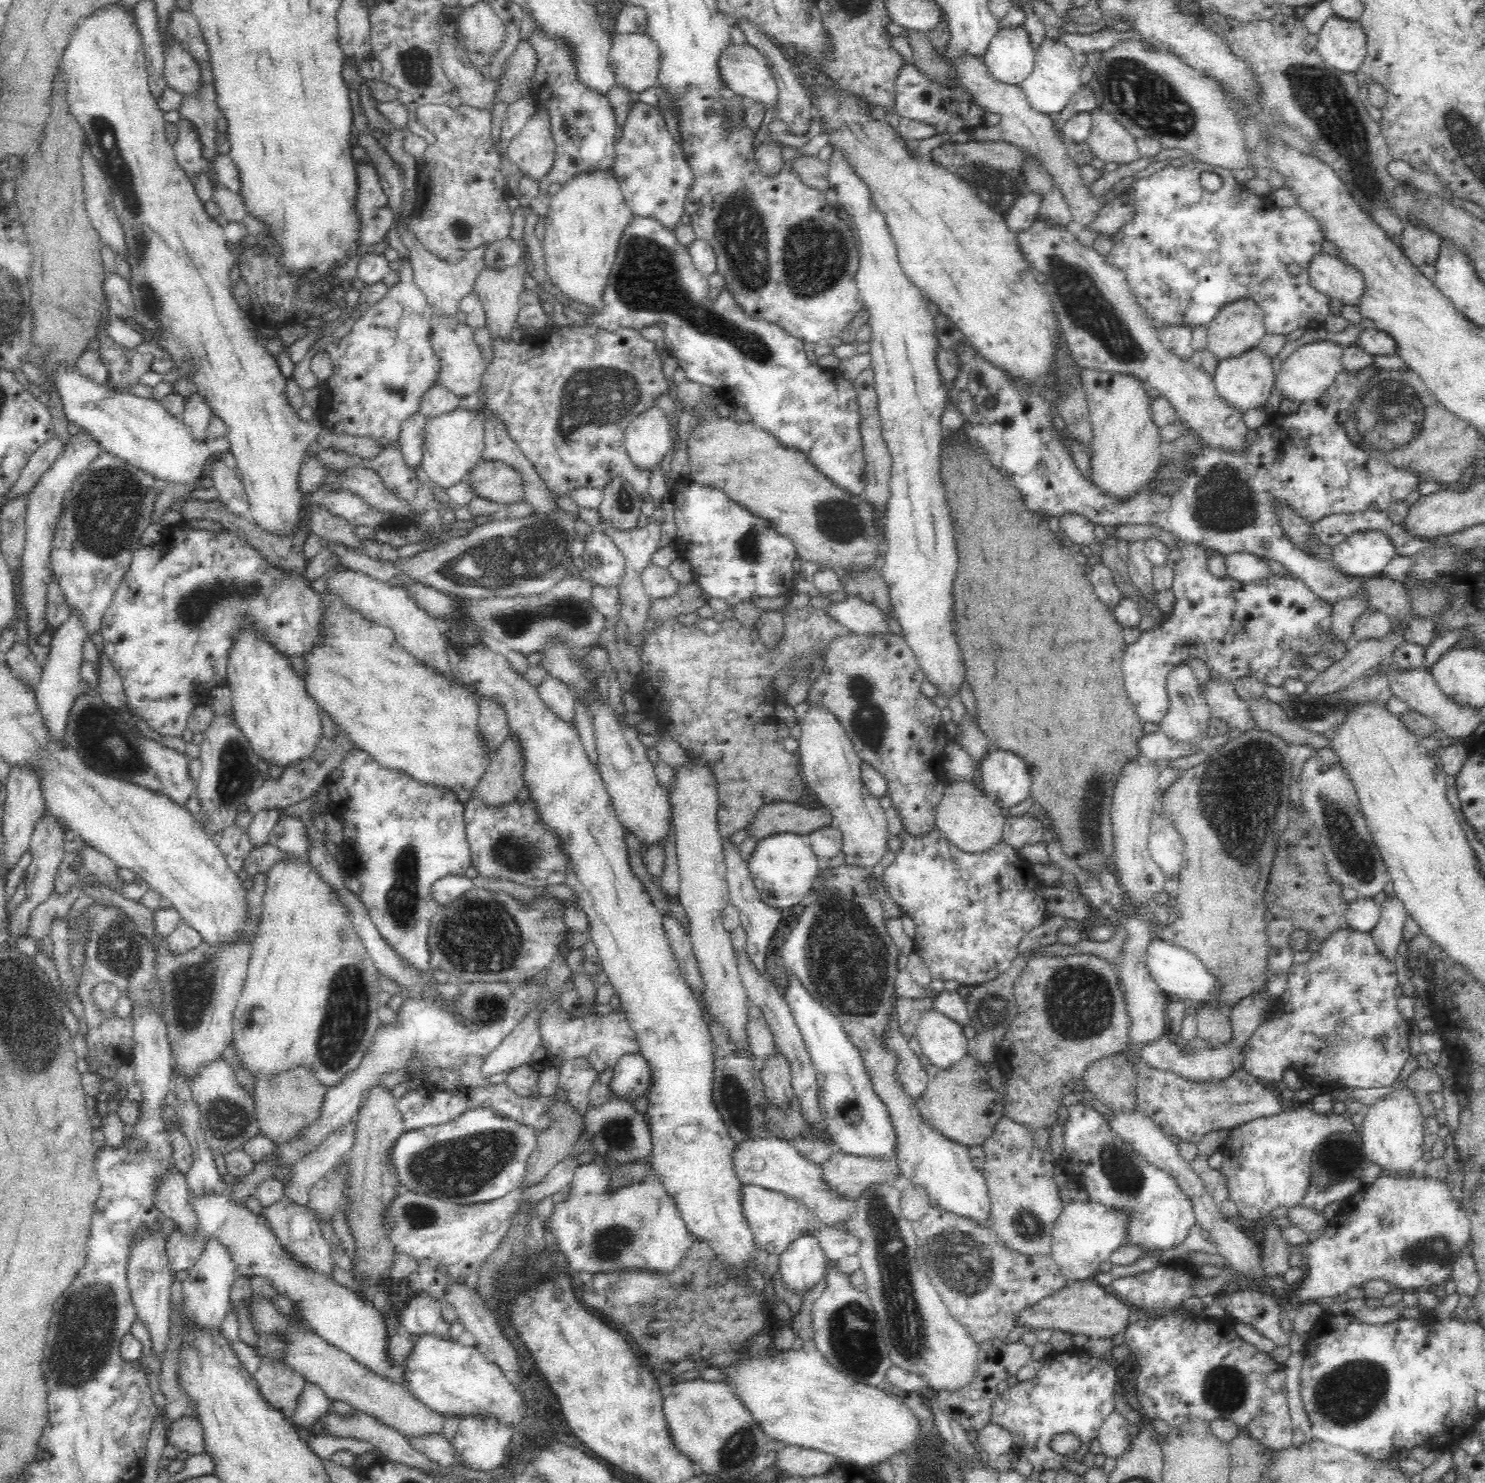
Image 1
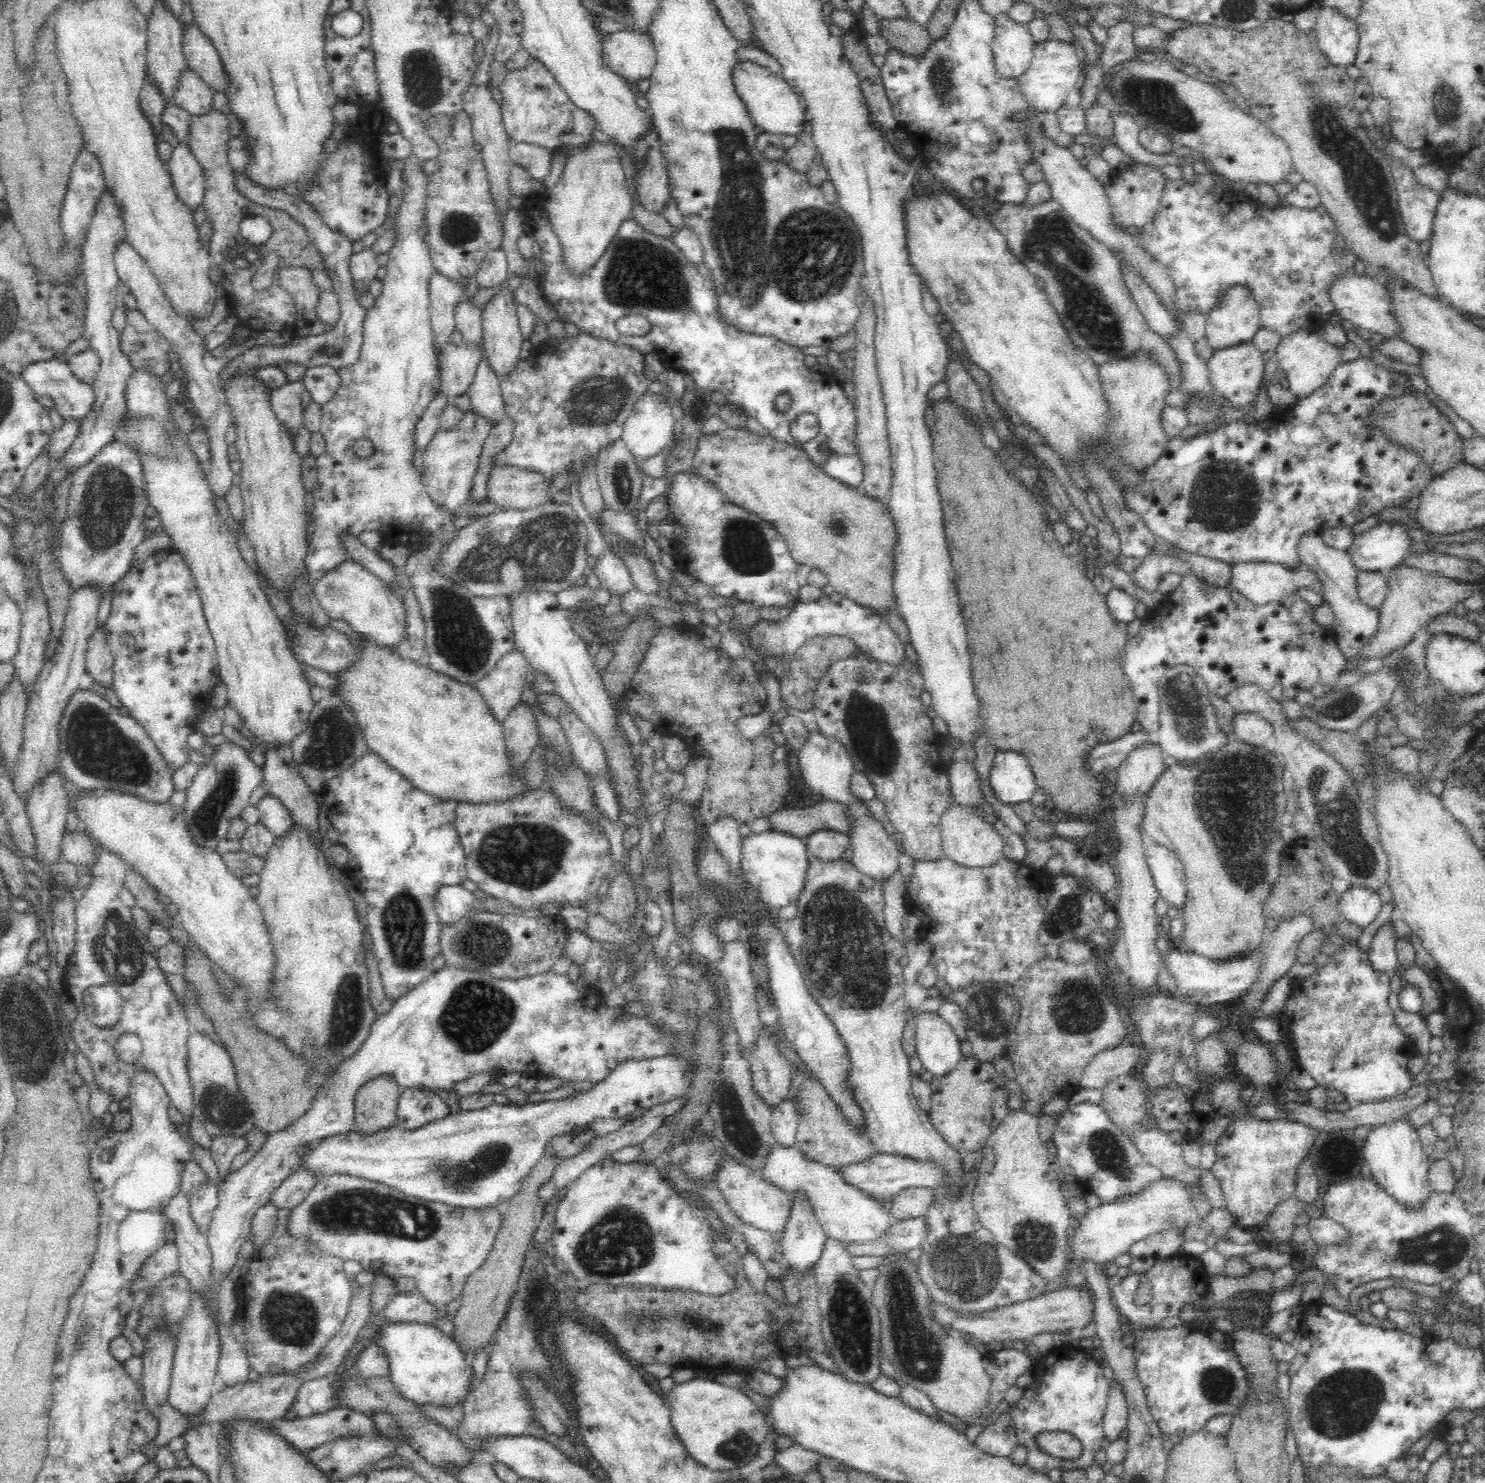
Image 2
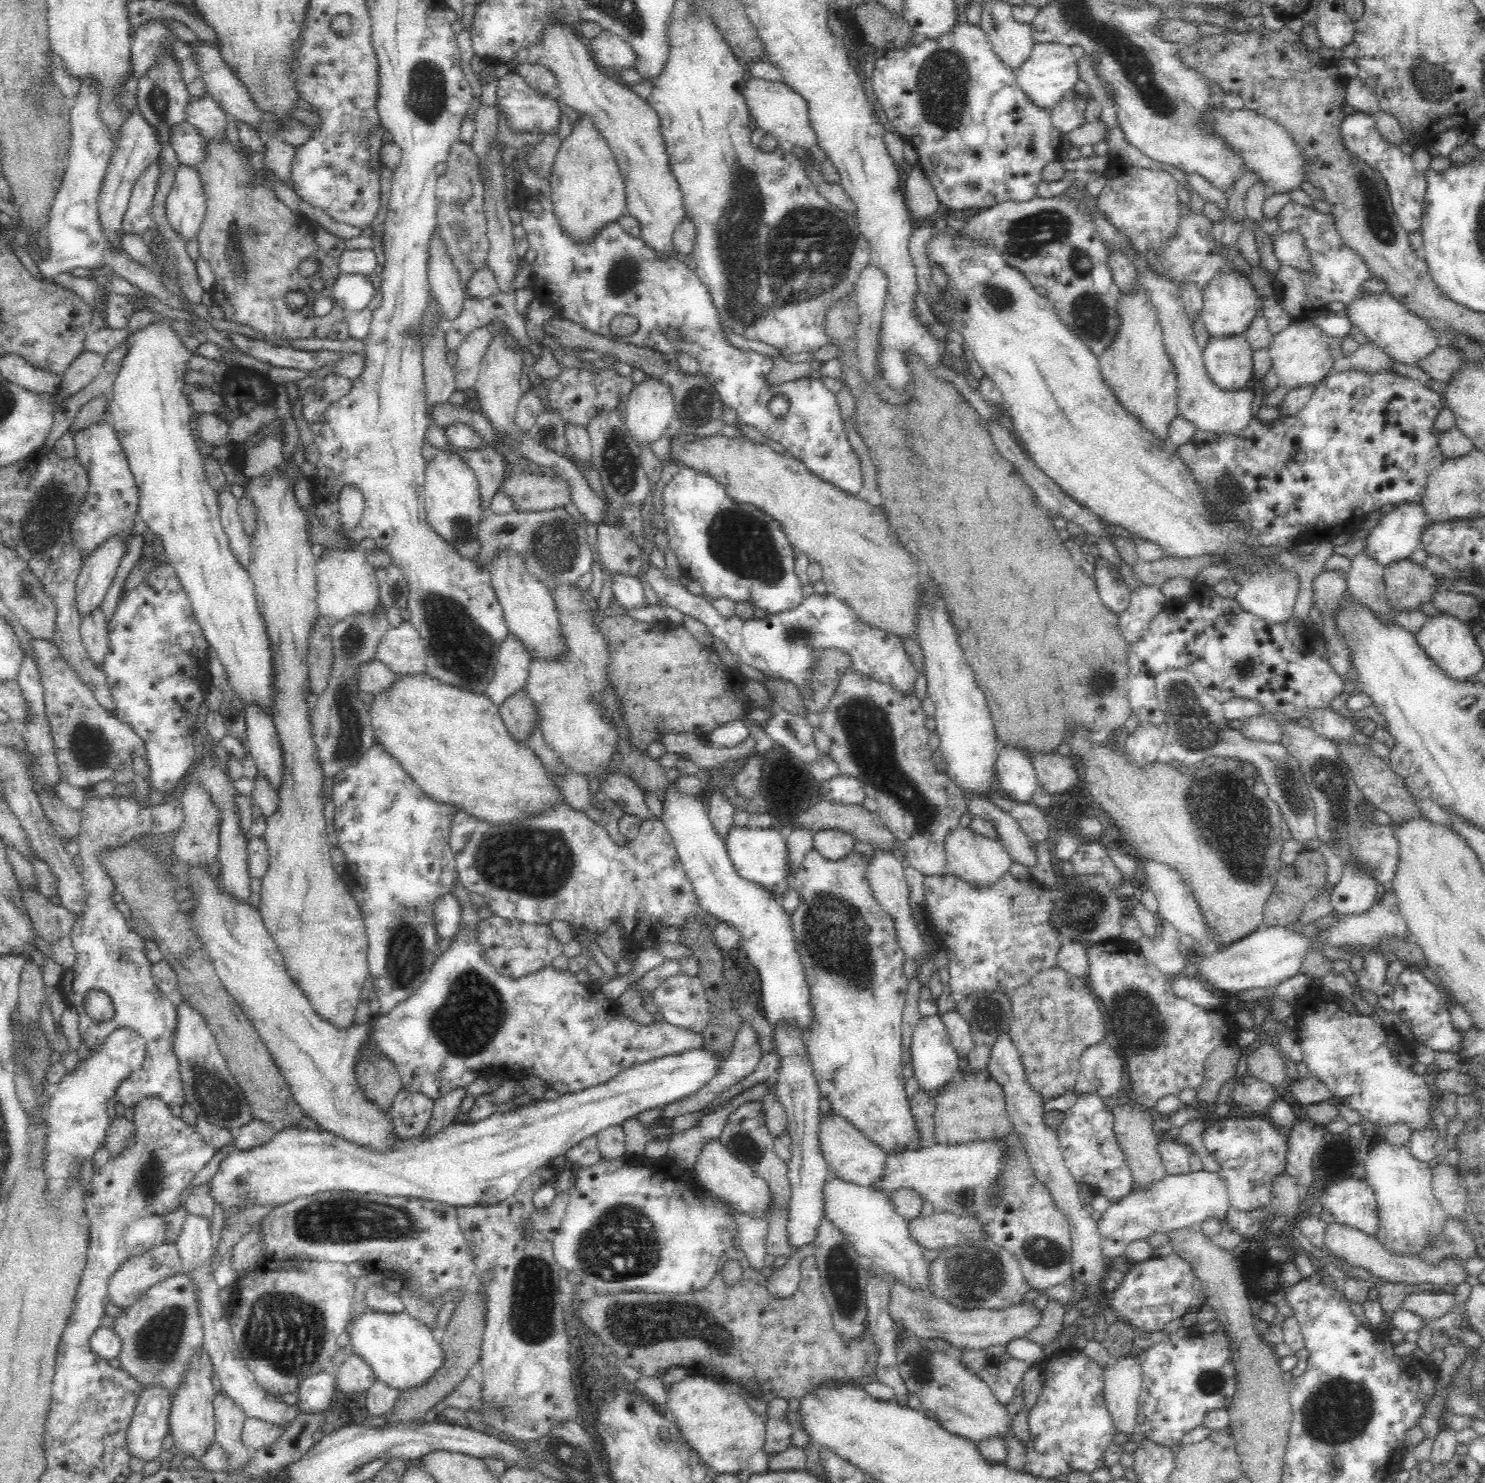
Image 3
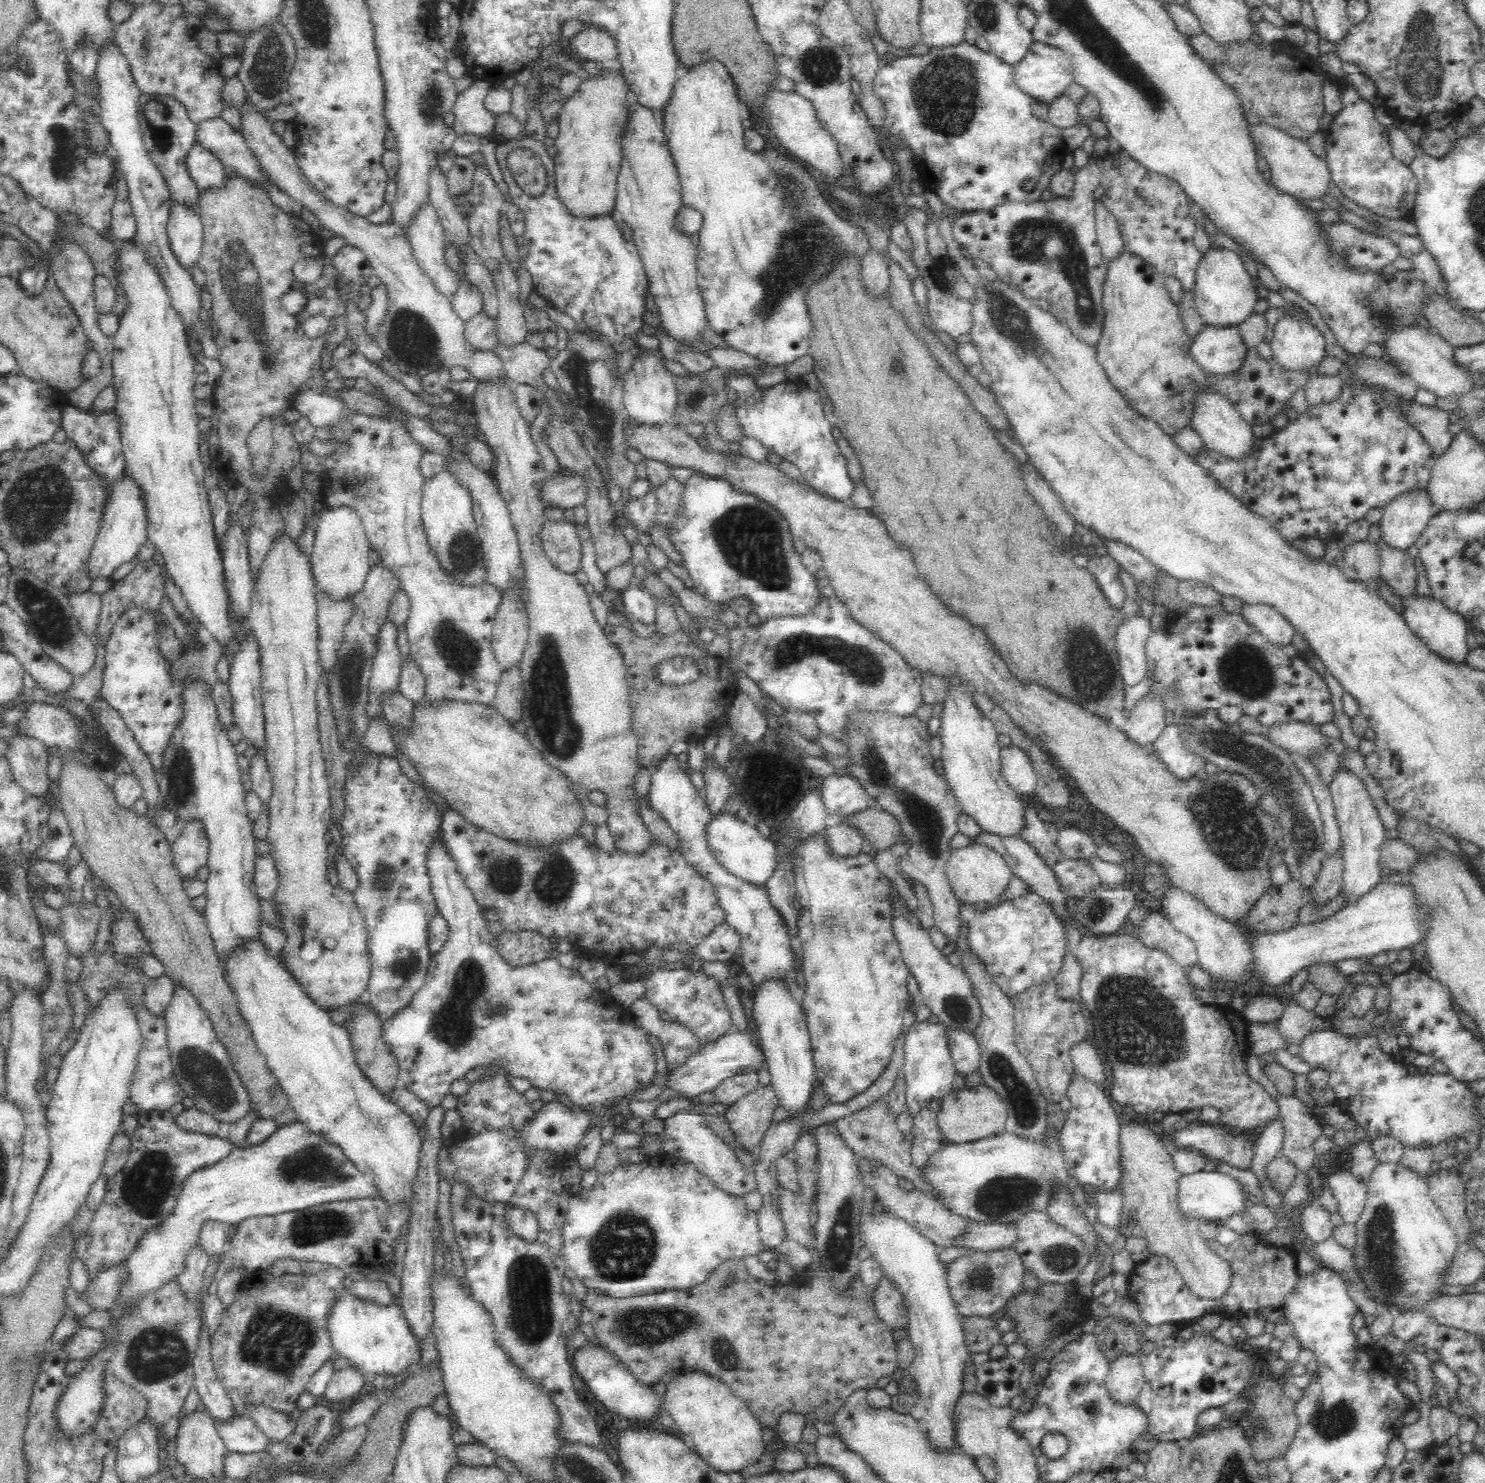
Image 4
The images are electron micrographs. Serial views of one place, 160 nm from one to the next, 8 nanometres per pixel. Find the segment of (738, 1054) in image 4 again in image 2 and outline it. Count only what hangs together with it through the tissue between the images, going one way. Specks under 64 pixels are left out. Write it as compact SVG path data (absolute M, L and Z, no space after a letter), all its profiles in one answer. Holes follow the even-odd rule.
M667 1055L645 1058L642 1060L637 1060L635 1058L629 1059L630 1060L620 1062L617 1068L605 1080L595 1083L590 1090L583 1092L583 1094L576 1096L576 1098L573 1098L572 1095L566 1099L542 1100L538 1102L524 1103L522 1105L515 1104L514 1106L502 1104L501 1101L497 1100L492 1104L488 1104L488 1106L478 1107L472 1110L464 1110L460 1107L458 1108L458 1112L454 1112L454 1114L446 1116L446 1118L442 1118L442 1120L429 1122L417 1129L402 1130L398 1127L392 1127L388 1130L380 1130L380 1132L372 1133L370 1136L367 1134L358 1134L352 1130L351 1132L338 1134L338 1136L328 1138L328 1140L325 1140L324 1142L319 1142L316 1148L306 1156L304 1164L300 1167L310 1167L310 1169L314 1169L314 1171L320 1171L322 1175L325 1175L326 1173L348 1173L358 1175L360 1177L369 1178L370 1180L392 1186L410 1196L423 1198L429 1201L445 1202L450 1206L460 1206L461 1208L468 1209L484 1209L503 1206L508 1202L513 1194L518 1192L524 1177L530 1172L532 1166L540 1160L540 1157L544 1154L545 1147L548 1145L550 1137L559 1135L560 1133L572 1133L574 1135L578 1131L581 1131L582 1126L586 1123L591 1123L594 1117L627 1118L627 1116L629 1116L634 1110L642 1108L648 1109L651 1106L670 1101L672 1098L676 1098L676 1096L682 1096L683 1094L686 1094L687 1086L691 1083L694 1076L694 1074L686 1073L686 1068L691 1068L692 1070L692 1067L688 1067L688 1065L678 1062L677 1058Z

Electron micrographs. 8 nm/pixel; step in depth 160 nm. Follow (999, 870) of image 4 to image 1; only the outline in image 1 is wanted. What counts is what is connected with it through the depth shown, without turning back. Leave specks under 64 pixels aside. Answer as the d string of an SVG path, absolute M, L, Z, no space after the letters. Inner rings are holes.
M976 778L972 779L947 779L943 788L942 800L938 803L935 823L956 846L967 851L983 851L990 848L996 841L1001 839L1003 833L1004 816L1002 807L986 796L985 790L980 786Z

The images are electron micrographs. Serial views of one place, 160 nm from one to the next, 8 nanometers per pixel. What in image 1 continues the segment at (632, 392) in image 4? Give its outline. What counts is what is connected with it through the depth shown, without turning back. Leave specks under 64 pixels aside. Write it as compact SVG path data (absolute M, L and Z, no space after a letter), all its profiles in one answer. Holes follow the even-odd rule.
M657 406L634 418L625 430L624 447L640 471L654 471L673 444L670 418Z

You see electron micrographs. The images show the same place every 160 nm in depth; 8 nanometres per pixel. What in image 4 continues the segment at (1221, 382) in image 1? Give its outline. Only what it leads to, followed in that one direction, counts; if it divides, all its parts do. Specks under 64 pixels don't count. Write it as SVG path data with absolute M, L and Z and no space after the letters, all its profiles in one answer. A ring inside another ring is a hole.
M1207 326L1192 341L1191 356L1204 373L1226 377L1242 368L1248 347L1237 327Z

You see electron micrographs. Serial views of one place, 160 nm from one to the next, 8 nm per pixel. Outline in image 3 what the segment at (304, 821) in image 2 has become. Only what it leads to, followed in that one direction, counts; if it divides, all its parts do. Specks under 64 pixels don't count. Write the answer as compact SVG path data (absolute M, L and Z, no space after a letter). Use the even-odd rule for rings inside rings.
M243 704L243 708L247 727L246 748L249 756L257 766L257 774L278 791L286 778L284 749L278 730L272 718L255 706L250 708Z

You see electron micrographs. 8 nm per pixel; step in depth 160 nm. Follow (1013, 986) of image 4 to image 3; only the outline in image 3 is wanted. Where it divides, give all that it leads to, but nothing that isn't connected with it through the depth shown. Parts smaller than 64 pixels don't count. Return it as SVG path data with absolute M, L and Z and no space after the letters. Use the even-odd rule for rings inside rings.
M1008 869L995 883L986 885L966 881L946 870L942 874L924 875L923 889L923 903L930 911L932 930L936 936L942 935L938 944L948 956L948 988L953 996L966 997L984 990L1012 994L1036 972L1057 965L1057 953L1063 944L1058 941L1058 933L1048 925L1052 893L1033 878L1013 876Z

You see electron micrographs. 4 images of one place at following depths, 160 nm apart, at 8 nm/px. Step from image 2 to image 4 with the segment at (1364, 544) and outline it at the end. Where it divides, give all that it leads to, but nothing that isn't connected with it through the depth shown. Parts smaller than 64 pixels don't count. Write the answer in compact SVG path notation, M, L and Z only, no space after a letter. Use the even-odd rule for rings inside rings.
M1417 489L1403 493L1387 502L1383 509L1382 519L1379 521L1381 541L1396 550L1408 550L1426 529L1428 522L1433 518L1435 511L1432 510L1432 503L1424 489Z

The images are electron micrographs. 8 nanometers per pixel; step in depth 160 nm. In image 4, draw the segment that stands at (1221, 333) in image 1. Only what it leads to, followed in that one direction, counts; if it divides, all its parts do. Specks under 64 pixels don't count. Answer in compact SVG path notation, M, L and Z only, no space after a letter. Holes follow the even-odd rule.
M1212 246L1198 264L1196 286L1192 292L1198 312L1205 324L1220 328L1237 327L1250 314L1254 314L1254 304L1261 297L1262 291L1254 285L1253 280L1244 267L1240 255Z

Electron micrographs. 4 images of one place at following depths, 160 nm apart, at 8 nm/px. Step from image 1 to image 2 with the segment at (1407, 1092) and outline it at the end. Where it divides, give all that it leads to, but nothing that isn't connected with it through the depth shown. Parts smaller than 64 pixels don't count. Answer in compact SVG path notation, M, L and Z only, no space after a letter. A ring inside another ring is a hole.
M1406 1114L1385 1123L1378 1123L1369 1129L1365 1140L1364 1158L1372 1178L1398 1201L1409 1206L1418 1206L1430 1190L1427 1181L1430 1162L1428 1155L1423 1151L1418 1128L1410 1123Z

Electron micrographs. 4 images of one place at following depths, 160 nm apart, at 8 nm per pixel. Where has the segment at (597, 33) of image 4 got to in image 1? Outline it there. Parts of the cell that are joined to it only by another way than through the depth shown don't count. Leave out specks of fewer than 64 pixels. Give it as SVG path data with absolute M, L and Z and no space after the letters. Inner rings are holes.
M611 33L613 44L609 53L609 59L616 84L626 89L633 97L642 94L644 90L648 90L652 86L658 86L661 55L657 44L646 33Z

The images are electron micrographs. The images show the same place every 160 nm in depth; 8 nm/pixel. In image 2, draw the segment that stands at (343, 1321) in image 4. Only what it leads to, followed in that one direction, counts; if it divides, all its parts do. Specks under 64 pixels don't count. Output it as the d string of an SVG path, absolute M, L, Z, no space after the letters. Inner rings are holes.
M390 1322L378 1330L376 1343L384 1345L390 1359L390 1379L398 1392L416 1404L434 1408L455 1408L474 1390L474 1368L471 1357L464 1354L453 1336L426 1324Z

